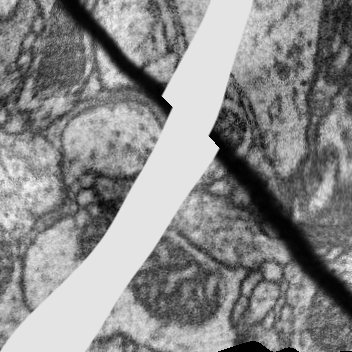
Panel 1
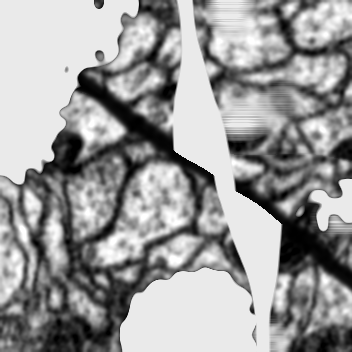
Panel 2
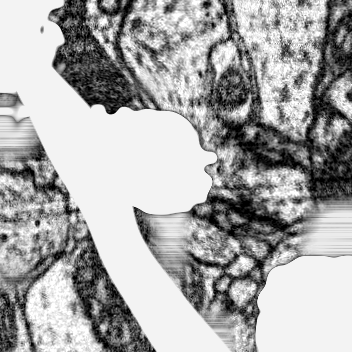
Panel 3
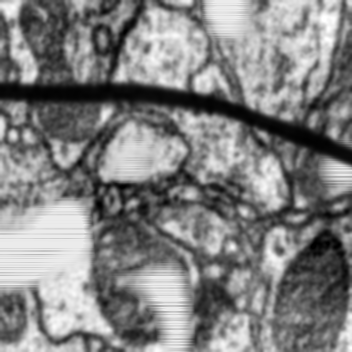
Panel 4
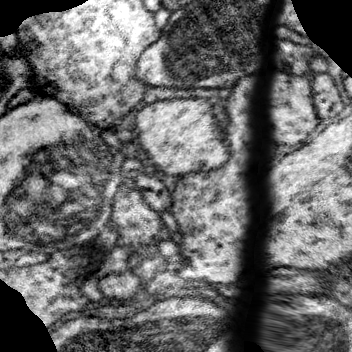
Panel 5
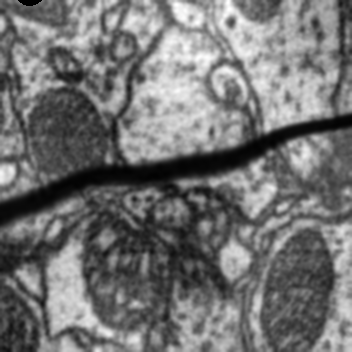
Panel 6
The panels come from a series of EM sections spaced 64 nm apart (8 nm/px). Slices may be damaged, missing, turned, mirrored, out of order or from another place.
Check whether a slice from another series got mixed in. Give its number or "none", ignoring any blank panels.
2

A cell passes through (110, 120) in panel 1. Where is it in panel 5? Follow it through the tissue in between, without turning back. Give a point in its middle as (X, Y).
(176, 129)

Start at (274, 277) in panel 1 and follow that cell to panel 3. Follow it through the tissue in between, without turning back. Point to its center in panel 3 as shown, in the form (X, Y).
(132, 338)

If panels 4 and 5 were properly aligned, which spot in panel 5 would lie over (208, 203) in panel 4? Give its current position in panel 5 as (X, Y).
(163, 225)

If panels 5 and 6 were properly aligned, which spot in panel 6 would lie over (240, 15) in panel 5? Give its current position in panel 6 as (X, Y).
(59, 102)

